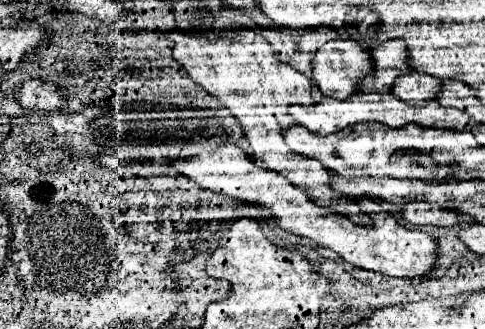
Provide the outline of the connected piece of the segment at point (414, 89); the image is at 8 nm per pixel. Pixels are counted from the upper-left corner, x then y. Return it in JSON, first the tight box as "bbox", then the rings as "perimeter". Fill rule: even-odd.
{"bbox":[392,73,442,105],"perimeter":[[[408,73],[404,77],[400,77],[392,89],[392,93],[396,97],[400,97],[404,103],[416,105],[420,101],[430,101],[436,99],[438,93],[442,89],[442,81],[434,79],[430,75],[424,73]]]}

